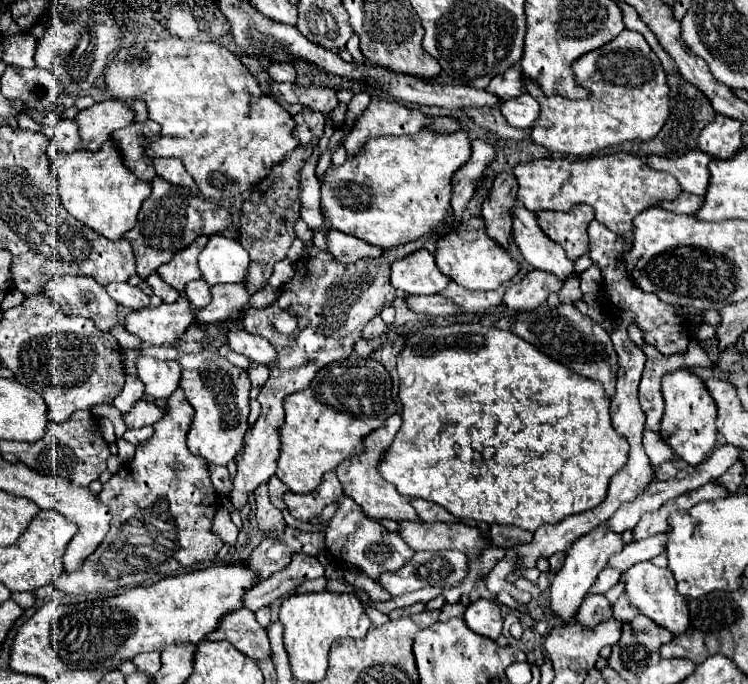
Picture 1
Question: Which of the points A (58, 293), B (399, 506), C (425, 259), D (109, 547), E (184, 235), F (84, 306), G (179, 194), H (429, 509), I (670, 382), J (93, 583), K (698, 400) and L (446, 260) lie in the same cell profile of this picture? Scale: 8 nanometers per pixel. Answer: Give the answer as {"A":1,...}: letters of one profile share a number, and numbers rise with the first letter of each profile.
{"A":1,"B":2,"C":3,"D":4,"E":5,"F":1,"G":5,"H":6,"I":7,"J":4,"K":7,"L":8}

